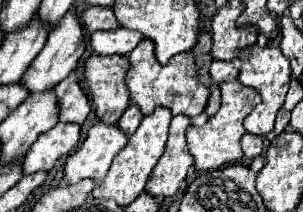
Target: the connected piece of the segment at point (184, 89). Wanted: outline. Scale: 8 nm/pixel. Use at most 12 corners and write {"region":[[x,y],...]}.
{"region":[[154,42],[130,54],[130,100],[148,116],[166,106],[172,116],[198,116],[208,88],[196,80],[192,52],[166,66]]}

